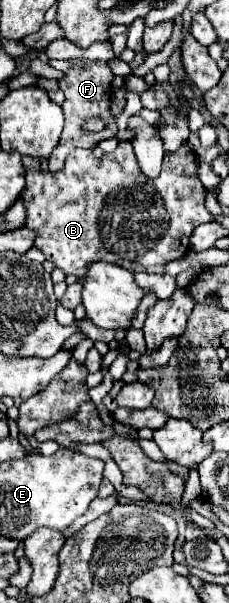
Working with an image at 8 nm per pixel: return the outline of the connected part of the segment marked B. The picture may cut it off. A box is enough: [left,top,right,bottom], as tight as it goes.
[20,142,212,278]

